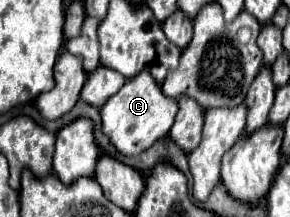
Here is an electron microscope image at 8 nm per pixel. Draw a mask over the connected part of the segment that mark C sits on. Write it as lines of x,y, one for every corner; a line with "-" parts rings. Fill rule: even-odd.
139,72
135,78
129,78
125,86
117,94
113,94
101,108
103,118
101,130
105,136
109,136
111,144
121,154
137,156
169,132
177,116
177,110
179,110
177,100
165,96
161,92
161,86
153,80
153,76
149,76
149,72

